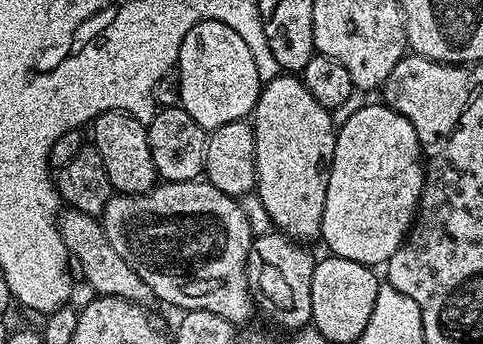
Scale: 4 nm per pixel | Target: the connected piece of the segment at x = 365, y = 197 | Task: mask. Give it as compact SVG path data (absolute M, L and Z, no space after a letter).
M385 104L377 105L360 107L355 114L347 116L346 123L343 126L341 123L337 127L334 140L334 159L332 160L332 168L328 176L328 196L324 200L324 220L322 221L321 237L321 241L323 243L326 242L328 248L326 250L331 255L343 257L346 260L354 260L358 264L371 268L378 268L389 262L390 257L402 247L411 226L414 224L414 219L424 193L424 155L422 153L422 146L419 144L418 137L416 136L416 128L412 128L412 124L408 124L408 120L404 116L400 116L400 112L396 112L392 107Z

